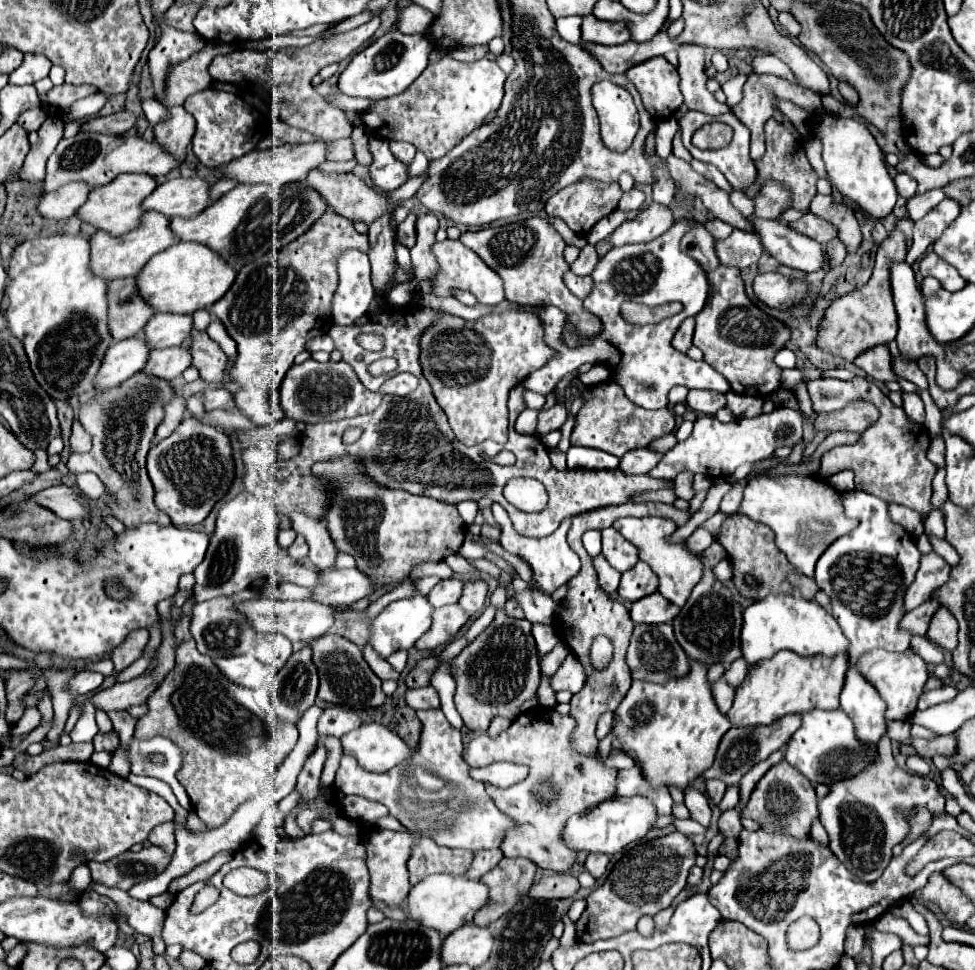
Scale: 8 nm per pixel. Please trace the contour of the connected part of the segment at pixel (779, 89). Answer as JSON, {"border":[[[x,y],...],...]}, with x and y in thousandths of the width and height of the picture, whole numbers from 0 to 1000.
{"border":[[[770,76],[767,78],[767,84],[763,88],[763,102],[751,110],[751,116],[769,133],[771,137],[771,145],[769,145],[769,162],[771,166],[777,166],[782,160],[784,160],[784,127],[792,121],[794,116],[794,98],[800,102],[810,102],[812,106],[825,110],[827,114],[831,116],[839,116],[843,114],[843,104],[841,104],[841,98],[837,98],[835,94],[831,92],[825,92],[825,90],[818,90],[818,88],[812,88],[808,86],[806,81],[791,77],[791,76]]]}

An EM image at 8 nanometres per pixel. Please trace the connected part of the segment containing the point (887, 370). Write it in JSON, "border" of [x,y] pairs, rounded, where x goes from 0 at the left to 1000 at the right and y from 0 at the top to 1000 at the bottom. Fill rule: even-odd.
{"border":[[[901,356],[896,360],[890,360],[886,366],[882,366],[876,376],[886,380],[894,391],[898,393],[921,393],[917,382],[915,382],[915,368],[913,368],[913,362],[909,356]]]}

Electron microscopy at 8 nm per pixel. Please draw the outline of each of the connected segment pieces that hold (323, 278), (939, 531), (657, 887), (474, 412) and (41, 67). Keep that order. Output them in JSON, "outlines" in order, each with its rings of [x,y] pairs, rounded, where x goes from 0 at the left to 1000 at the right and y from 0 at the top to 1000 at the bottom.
{"outlines":[[[[336,218],[316,240],[291,257],[250,273],[234,302],[213,319],[244,354],[244,368],[236,382],[238,393],[248,397],[242,405],[242,418],[263,438],[281,438],[291,430],[283,413],[283,399],[314,354],[334,345],[341,337],[341,306],[347,294],[345,265],[353,257],[377,261],[379,248],[363,236],[361,228]]],[[[958,525],[958,529],[950,533],[950,549],[968,556],[968,531],[964,525]]],[[[697,857],[663,869],[654,869],[652,873],[644,875],[638,886],[630,892],[619,912],[615,912],[601,925],[601,939],[591,952],[593,968],[607,972],[613,966],[634,966],[642,960],[652,958],[652,952],[658,943],[673,943],[675,939],[683,937],[689,927],[704,914],[706,898],[712,892],[712,886],[714,875],[710,867]]],[[[519,321],[515,325],[498,325],[490,331],[478,331],[466,325],[451,327],[441,339],[437,339],[431,352],[431,376],[435,389],[443,397],[443,405],[449,418],[455,422],[459,436],[476,459],[488,459],[496,453],[507,453],[517,457],[521,451],[521,405],[527,397],[535,395],[542,385],[558,378],[570,362],[558,352],[558,335],[554,335],[554,327],[550,323],[529,323]]],[[[27,55],[25,59],[25,65],[10,75],[10,86],[14,88],[29,88],[29,86],[37,86],[45,79],[49,79],[49,73],[51,73],[53,65],[43,59],[43,57],[31,57]]]]}

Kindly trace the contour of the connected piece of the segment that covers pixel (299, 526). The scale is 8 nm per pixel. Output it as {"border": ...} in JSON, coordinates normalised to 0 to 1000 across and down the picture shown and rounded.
{"border":[[[310,525],[297,531],[299,545],[304,549],[310,549],[318,562],[316,576],[326,585],[326,587],[341,587],[343,582],[343,572],[345,572],[345,562],[341,560],[341,554],[334,545],[334,539],[324,533],[316,533]]]}

